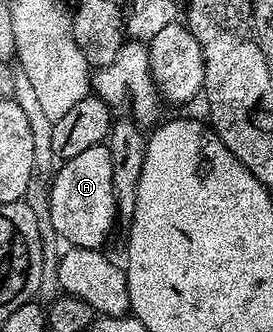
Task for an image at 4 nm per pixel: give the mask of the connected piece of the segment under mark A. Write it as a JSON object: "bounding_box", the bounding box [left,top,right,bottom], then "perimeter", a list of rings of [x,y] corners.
{"bounding_box":[49,142,117,249],"perimeter":[[[106,142],[93,145],[91,149],[84,150],[78,157],[66,160],[54,172],[49,183],[50,209],[52,225],[59,238],[67,240],[72,247],[85,249],[99,249],[103,242],[111,235],[111,230],[117,224],[115,198],[113,197],[113,157]]]}

